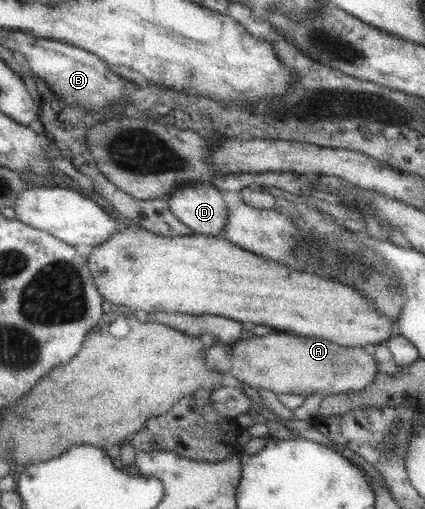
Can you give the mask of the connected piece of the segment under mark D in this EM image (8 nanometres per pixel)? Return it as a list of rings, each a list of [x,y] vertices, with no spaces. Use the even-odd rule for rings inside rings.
[[[212,182],[182,185],[167,196],[167,202],[170,212],[192,233],[216,237],[224,230],[226,205]]]

